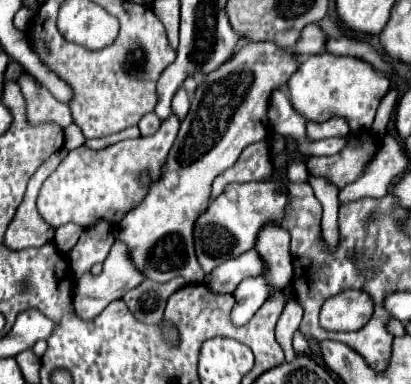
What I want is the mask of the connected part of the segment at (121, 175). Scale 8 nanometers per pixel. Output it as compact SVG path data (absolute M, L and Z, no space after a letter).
M170 115L158 133L150 137L126 139L116 145L110 145L102 151L92 151L86 145L70 151L58 169L44 181L40 195L38 195L38 211L40 215L56 229L64 223L78 223L88 227L100 219L108 219L112 227L144 199L150 187L142 187L138 183L140 173L146 173L157 181L160 177L161 167L166 162L168 151L178 135L180 121Z

